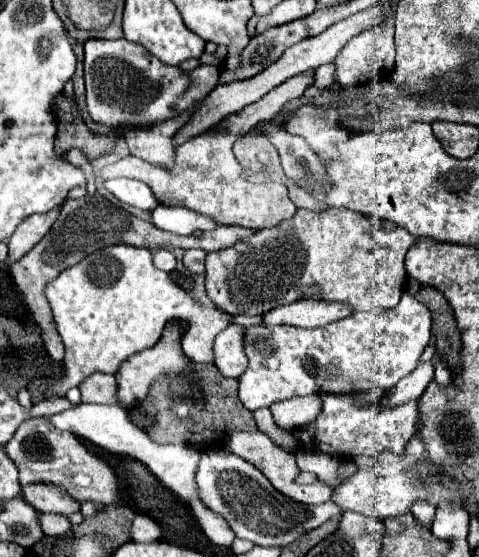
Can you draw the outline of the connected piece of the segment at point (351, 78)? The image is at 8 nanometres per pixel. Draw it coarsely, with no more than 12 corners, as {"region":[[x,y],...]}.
{"region":[[394,27],[352,37],[332,61],[340,85],[388,79]]}

